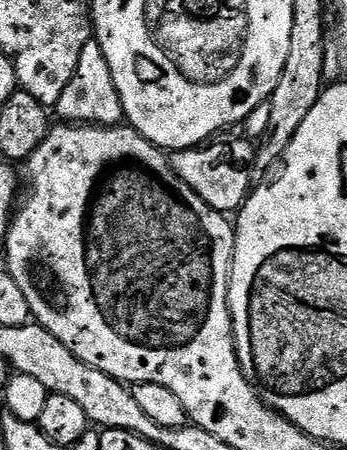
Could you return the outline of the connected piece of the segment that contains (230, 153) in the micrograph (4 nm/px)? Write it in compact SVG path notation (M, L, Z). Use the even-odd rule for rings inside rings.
M241 138L238 144L213 144L174 151L171 163L175 174L217 212L233 214L244 204L251 191L249 176L245 171L255 160L255 148L248 139ZM210 147L210 148L209 148Z

